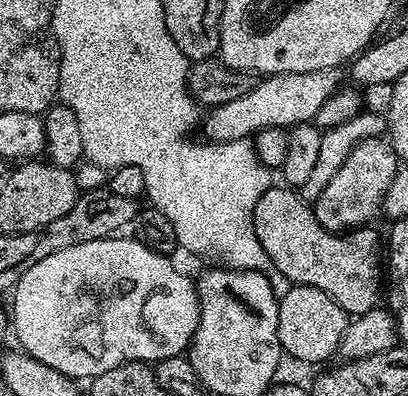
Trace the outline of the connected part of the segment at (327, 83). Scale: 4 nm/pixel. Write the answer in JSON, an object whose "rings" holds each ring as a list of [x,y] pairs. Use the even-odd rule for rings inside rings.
{"rings":[[[327,68],[310,70],[306,74],[274,74],[257,79],[256,85],[249,92],[234,98],[234,102],[215,105],[212,112],[203,117],[203,139],[213,144],[242,140],[251,137],[251,132],[260,132],[263,128],[291,129],[297,124],[315,121],[322,102],[337,93],[340,79],[346,76],[345,69]]]}

